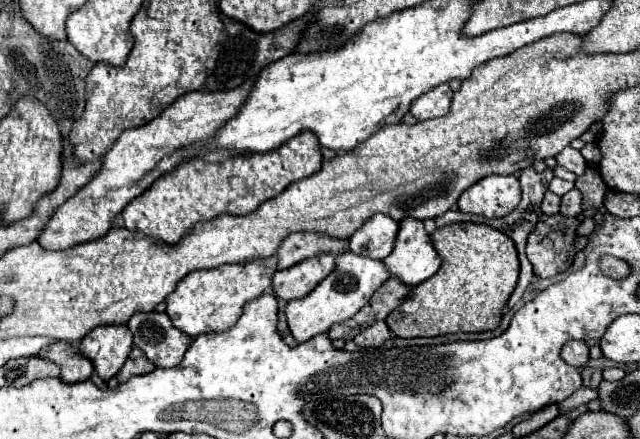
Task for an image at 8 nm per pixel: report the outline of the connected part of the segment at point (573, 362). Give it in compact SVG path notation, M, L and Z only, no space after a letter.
M571 340L563 346L561 350L561 358L569 364L569 366L585 366L587 360L589 360L589 348L585 342L579 342L579 340Z

